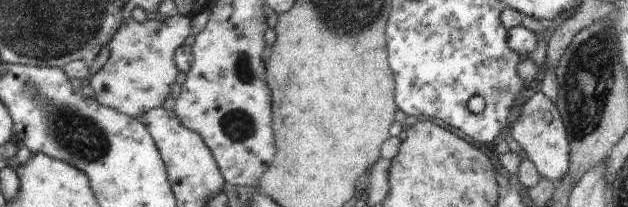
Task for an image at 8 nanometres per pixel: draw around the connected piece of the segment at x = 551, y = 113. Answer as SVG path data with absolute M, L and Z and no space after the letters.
M537 92L523 104L519 112L510 130L510 139L515 139L524 149L525 155L536 165L542 177L557 183L568 172L570 152L567 130L559 110L552 99Z

